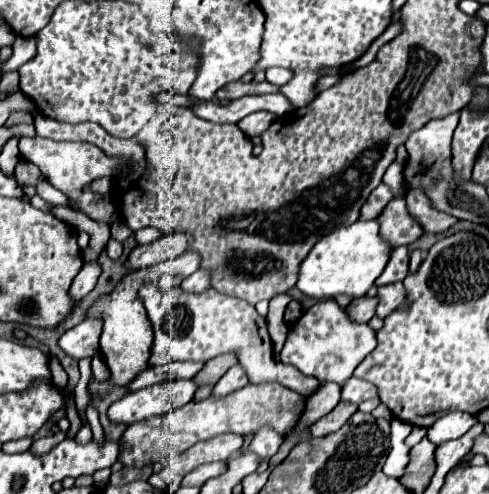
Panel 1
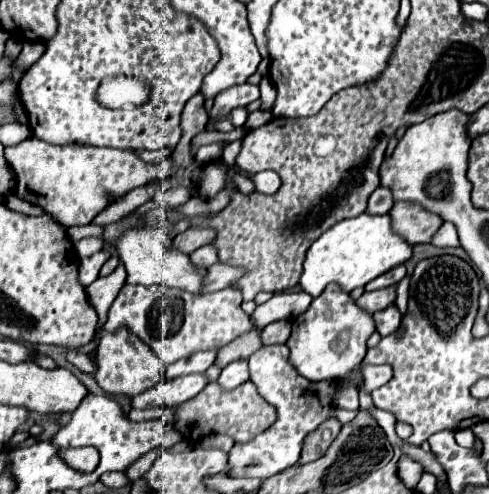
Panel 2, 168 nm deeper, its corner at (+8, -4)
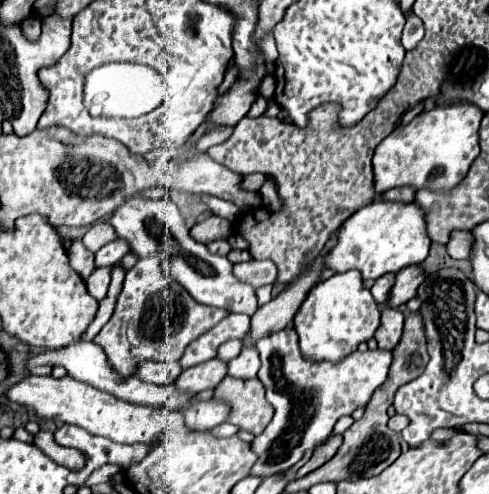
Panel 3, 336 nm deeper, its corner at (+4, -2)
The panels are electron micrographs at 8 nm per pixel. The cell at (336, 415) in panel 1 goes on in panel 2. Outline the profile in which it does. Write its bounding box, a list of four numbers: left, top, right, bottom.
[300,417,342,465]

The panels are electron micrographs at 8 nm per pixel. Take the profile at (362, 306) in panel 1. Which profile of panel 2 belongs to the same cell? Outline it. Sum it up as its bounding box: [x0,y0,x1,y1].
[356,285,396,313]

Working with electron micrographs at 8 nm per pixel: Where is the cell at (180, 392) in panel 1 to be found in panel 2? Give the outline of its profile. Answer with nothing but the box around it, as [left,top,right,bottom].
[132,373,208,409]

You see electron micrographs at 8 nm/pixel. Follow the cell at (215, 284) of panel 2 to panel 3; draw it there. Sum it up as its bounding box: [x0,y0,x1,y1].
[234,261,276,289]

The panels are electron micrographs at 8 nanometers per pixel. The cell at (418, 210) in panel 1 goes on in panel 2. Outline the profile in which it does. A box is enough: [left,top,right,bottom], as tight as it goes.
[432,223,460,247]

